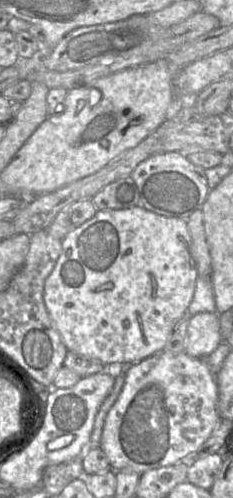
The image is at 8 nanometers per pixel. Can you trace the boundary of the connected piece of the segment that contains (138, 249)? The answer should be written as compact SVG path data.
M141 206L119 210L98 210L91 219L70 231L63 238L60 255L52 272L45 280L43 299L48 314L69 351L99 360L105 366L129 366L139 363L164 349L177 321L187 313L196 289L197 279L197 262L185 219L156 214Z

